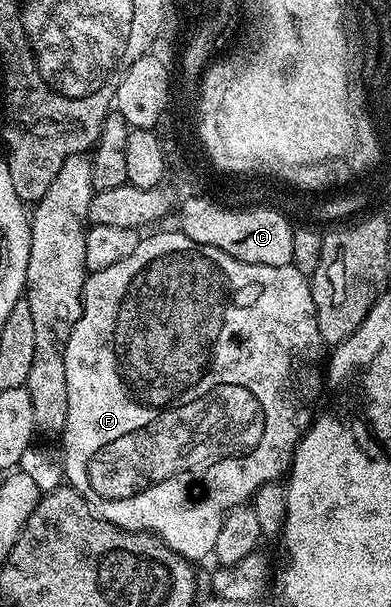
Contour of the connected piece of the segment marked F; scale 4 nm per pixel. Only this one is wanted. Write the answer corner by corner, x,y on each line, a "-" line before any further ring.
181,231
173,232
154,233
151,237
143,236
138,242
136,251
132,251
132,255
128,255
128,259
120,259
120,263
112,263
112,267
104,267
87,276
86,286
82,292
82,314
76,327
72,327
72,335
68,339
68,347
64,351
64,376
68,378
68,423
60,438
60,444
62,444
62,453
66,456
66,461
64,460
65,480
94,508
99,517
103,517
105,521
110,521
121,529
137,533
152,533
187,561
198,563
203,560
201,557
210,557
213,554
221,525
230,509
247,504
253,498
256,490
264,487
264,483
285,478
289,474
290,464
294,462
294,449
297,447
299,439
314,422
316,410
319,408
318,400
322,397
322,389
324,393
324,362
328,357
328,346
323,341
320,327
316,323
316,303
312,299
307,274
301,273
294,268
293,264
284,267
268,267
256,263
244,263
240,259
232,259
232,255
228,255
224,251
216,251
216,247
192,243
192,239
185,237

